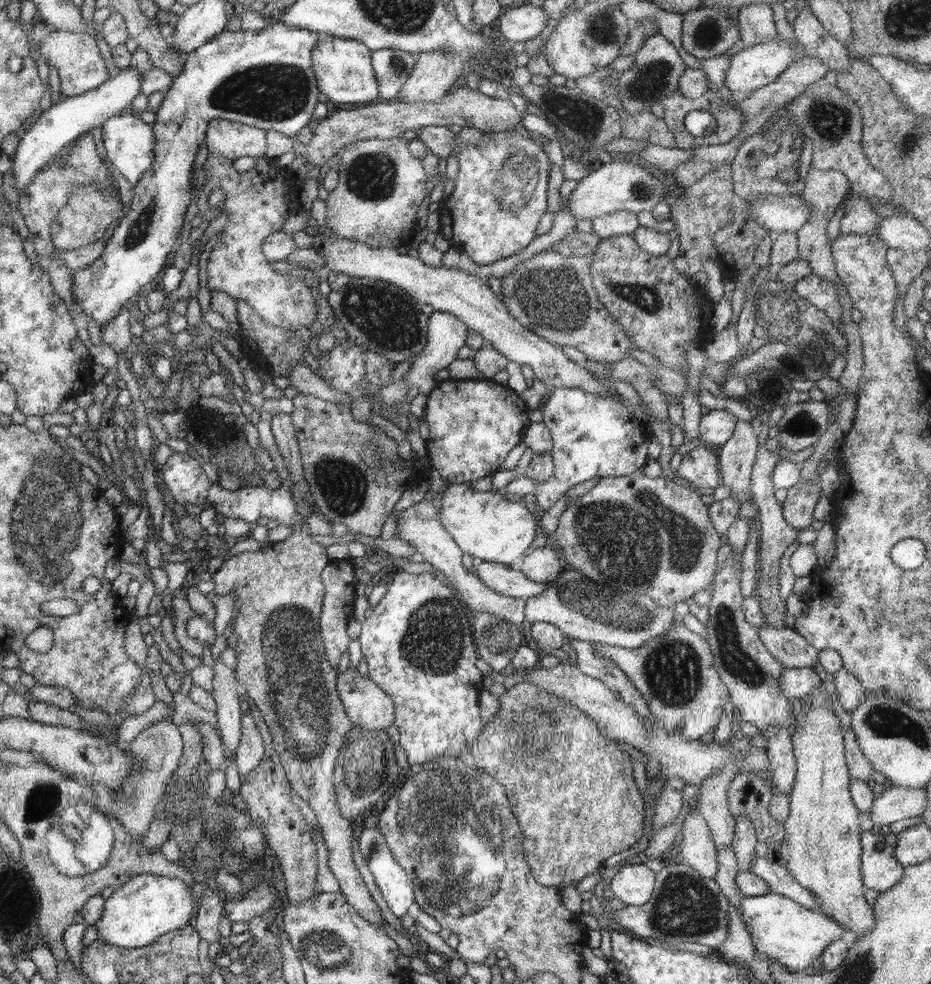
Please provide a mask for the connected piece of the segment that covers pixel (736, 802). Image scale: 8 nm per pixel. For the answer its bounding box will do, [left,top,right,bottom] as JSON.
[728,772,786,866]

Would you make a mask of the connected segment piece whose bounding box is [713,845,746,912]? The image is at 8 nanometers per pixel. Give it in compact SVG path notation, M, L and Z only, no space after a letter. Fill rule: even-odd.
M732 845L717 849L717 871L714 881L719 885L720 891L730 903L734 903L739 912L739 902L746 898L736 887L736 876L739 871L739 862Z

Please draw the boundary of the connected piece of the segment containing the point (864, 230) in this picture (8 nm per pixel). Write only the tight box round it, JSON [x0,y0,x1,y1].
[840,196,880,235]

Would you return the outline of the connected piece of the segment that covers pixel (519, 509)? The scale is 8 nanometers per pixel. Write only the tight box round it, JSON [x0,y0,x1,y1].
[439,483,538,567]

